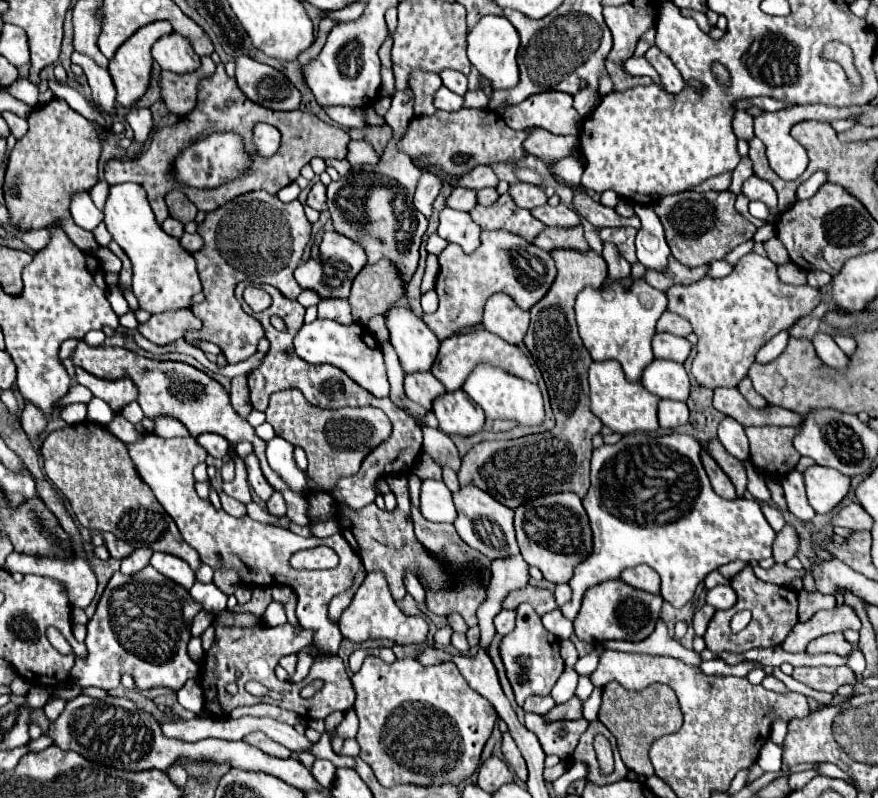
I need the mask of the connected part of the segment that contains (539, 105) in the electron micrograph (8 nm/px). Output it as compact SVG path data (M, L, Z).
M541 92L527 100L509 106L503 120L513 130L523 130L529 126L545 128L553 134L573 134L581 132L583 118L573 108L573 96L565 92Z

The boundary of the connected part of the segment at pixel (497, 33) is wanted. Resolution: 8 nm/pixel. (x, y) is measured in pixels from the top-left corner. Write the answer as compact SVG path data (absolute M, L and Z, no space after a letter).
M483 16L475 24L475 28L467 34L467 56L493 90L509 90L517 86L519 80L517 50L519 50L519 34L505 16Z

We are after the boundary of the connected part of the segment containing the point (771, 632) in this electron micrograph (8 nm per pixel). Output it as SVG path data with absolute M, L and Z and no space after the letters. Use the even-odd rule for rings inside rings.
M749 564L731 580L731 588L735 588L735 592L737 592L737 604L729 610L717 610L717 614L713 616L713 620L709 622L709 628L705 632L707 648L713 654L721 654L721 652L747 652L753 648L781 646L785 636L797 624L797 592L787 586L777 586L777 584L759 580L753 574L753 568ZM741 610L749 610L753 614L753 618L745 630L741 630L739 634L733 634L729 630L729 622Z

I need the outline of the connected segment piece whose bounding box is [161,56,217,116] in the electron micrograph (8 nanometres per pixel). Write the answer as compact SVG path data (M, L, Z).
M209 56L201 58L201 68L191 74L161 74L161 88L163 88L163 100L167 108L177 114L185 116L197 106L197 84L213 74L215 62Z

